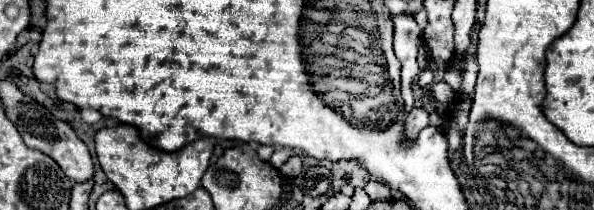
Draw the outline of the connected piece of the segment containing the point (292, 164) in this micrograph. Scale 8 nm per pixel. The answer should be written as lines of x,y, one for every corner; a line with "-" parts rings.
295,155
295,157
291,157
279,171
281,171
283,175
287,175
287,177
297,177
297,175
303,171
303,163
301,163
301,159

